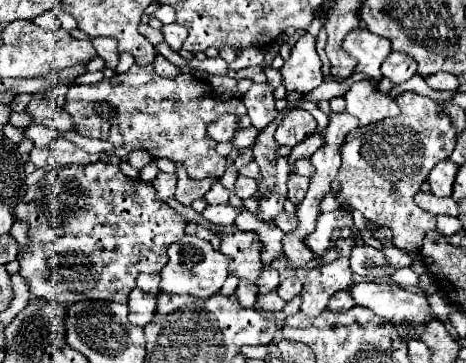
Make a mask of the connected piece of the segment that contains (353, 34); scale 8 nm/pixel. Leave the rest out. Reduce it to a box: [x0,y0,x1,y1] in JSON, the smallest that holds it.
[343,28,391,80]

